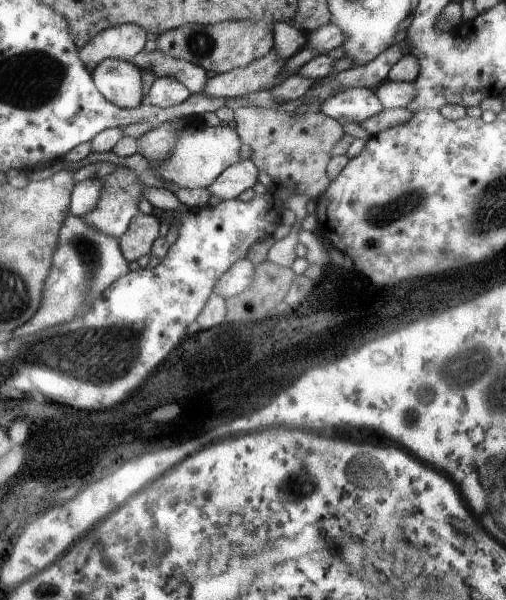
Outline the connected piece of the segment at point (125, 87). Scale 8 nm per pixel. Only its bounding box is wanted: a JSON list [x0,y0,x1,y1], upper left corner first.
[89,58,143,108]

